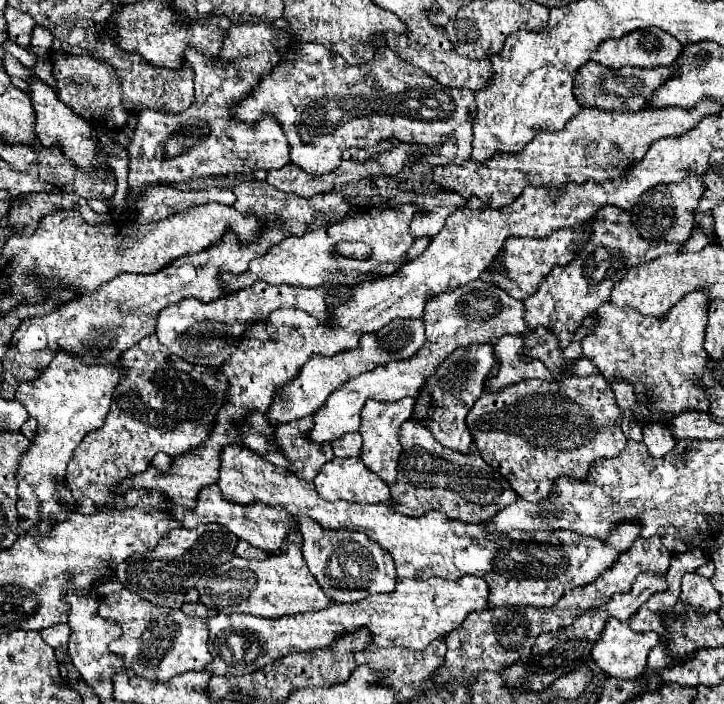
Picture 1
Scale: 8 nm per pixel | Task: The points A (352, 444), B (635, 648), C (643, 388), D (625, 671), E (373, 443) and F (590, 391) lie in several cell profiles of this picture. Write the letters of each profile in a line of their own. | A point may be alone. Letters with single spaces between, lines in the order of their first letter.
A
B D
C
E
F

